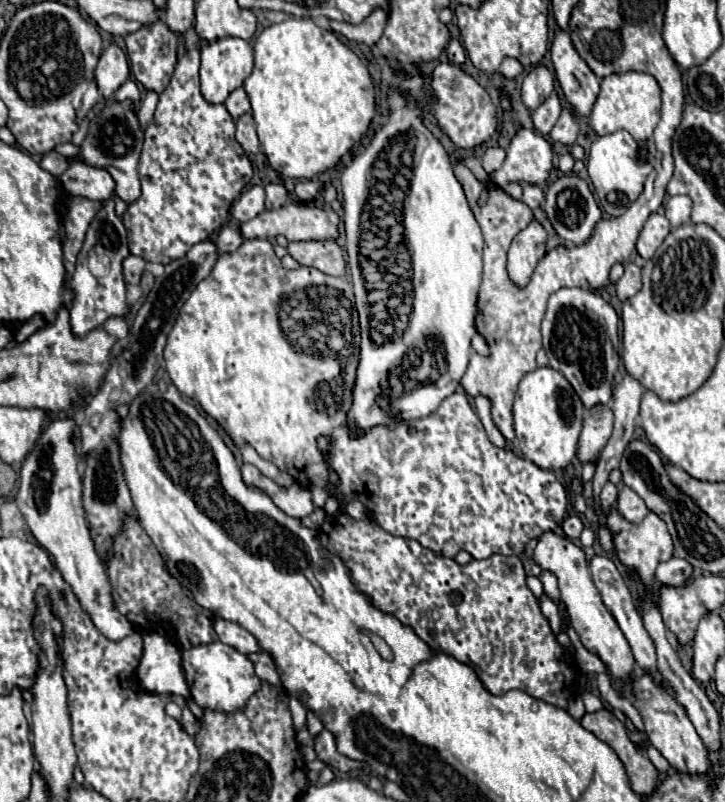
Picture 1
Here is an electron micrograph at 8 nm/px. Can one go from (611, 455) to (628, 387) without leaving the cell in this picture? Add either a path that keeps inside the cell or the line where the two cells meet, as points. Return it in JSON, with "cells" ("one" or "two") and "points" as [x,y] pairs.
{"cells":"one","points":[[612,443]]}

